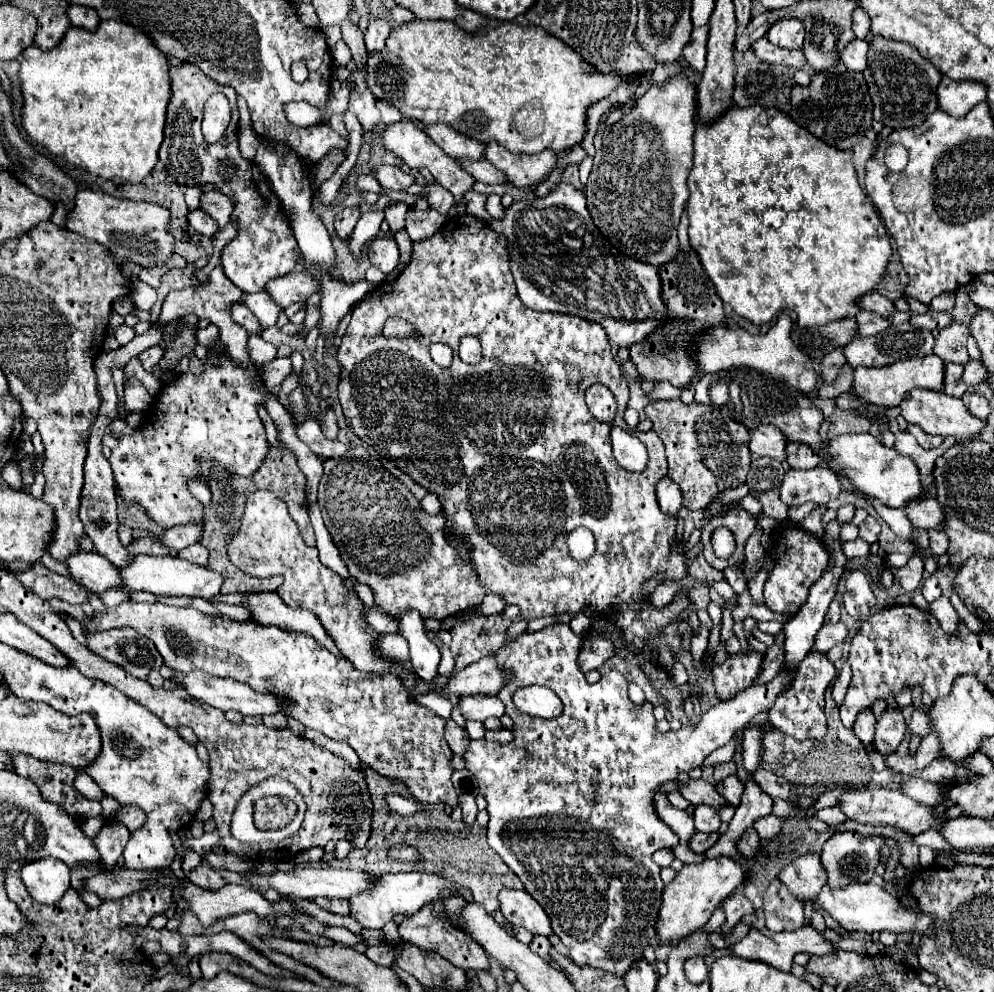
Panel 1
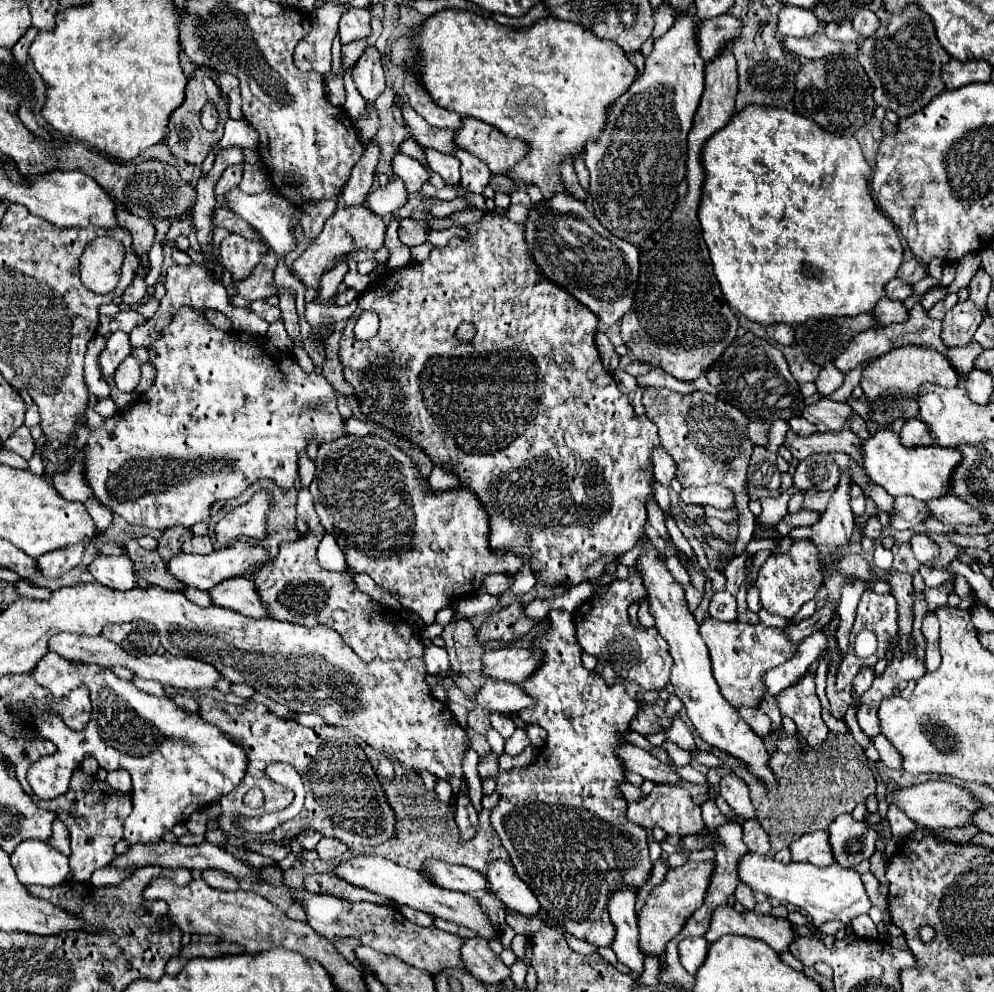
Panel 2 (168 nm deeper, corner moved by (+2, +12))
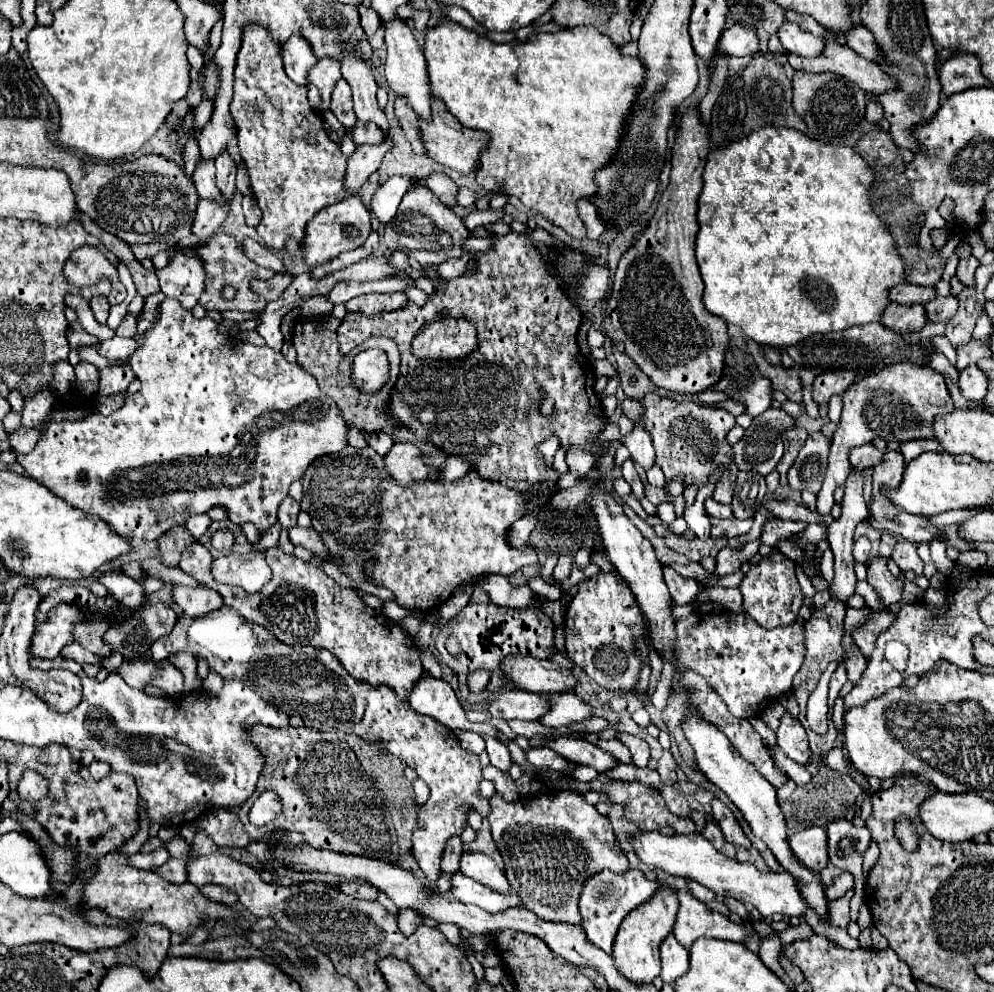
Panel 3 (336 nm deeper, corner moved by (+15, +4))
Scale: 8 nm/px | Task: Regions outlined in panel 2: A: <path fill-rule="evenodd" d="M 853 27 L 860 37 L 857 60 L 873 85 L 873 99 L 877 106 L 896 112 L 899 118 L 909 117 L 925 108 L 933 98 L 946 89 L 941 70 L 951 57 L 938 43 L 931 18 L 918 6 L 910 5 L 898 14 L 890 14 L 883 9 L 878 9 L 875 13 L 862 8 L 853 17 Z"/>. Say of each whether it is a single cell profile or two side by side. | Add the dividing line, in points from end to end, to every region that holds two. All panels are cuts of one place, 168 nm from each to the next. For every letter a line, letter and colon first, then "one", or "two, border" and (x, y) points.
A: two, border (875, 13), (879, 22), (876, 30), (872, 35), (867, 35), (860, 39)

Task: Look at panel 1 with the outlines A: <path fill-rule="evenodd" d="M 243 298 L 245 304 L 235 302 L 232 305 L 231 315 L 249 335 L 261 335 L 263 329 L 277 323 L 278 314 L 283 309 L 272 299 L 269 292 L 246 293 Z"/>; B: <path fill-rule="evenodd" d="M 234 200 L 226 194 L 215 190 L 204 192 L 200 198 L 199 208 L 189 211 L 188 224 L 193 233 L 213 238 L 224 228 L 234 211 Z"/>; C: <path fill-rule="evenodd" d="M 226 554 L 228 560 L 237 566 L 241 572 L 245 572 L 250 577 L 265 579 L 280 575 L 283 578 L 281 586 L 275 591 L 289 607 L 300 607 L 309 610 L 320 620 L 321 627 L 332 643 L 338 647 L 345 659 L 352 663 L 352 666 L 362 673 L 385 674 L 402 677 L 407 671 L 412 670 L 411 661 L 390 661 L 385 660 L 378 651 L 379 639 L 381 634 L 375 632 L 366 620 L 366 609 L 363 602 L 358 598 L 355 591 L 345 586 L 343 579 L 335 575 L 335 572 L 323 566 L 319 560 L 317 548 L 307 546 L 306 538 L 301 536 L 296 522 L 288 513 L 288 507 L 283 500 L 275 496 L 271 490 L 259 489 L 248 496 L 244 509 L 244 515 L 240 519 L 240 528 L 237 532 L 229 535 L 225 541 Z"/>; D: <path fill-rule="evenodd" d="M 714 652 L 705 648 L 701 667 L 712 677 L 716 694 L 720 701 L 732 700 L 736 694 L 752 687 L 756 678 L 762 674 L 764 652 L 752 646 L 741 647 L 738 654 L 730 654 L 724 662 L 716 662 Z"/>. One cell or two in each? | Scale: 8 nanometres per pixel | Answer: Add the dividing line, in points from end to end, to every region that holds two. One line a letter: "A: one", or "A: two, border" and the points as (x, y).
A: two, border (244, 305), (257, 317), (263, 328)
B: two, border (199, 208), (213, 219), (219, 229)
C: one
D: one

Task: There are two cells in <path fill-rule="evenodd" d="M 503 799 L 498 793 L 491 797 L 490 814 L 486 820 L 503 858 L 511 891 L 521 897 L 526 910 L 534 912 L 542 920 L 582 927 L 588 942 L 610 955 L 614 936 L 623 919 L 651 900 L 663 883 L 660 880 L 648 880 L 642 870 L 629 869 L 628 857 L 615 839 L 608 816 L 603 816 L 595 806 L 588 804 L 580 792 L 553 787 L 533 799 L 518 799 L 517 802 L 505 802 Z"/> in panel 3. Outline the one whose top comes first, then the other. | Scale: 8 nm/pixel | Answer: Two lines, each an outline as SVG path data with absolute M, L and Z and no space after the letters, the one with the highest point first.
M549 788L549 791L543 794L539 794L538 797L533 799L518 799L517 802L505 802L500 796L500 794L494 794L490 799L490 814L487 815L486 820L488 820L492 838L495 841L495 845L499 849L504 861L504 871L507 880L509 881L511 891L515 891L521 897L523 907L526 910L530 910L540 916L542 920L547 920L551 922L566 922L569 924L575 924L581 927L581 915L579 913L579 899L581 897L581 889L585 885L585 881L593 876L594 873L601 872L601 870L609 869L615 873L623 873L629 869L628 857L623 852L622 847L619 845L618 841L615 839L615 834L613 833L612 824L608 820L608 816L603 816L600 814L595 806L588 804L583 798L580 792L571 790L568 788Z
M604 869L601 872L594 873L585 881L579 899L581 927L588 942L610 955L614 936L617 934L623 919L638 906L651 900L655 892L662 887L663 883L660 880L652 882L646 878L642 870L638 869L628 869L623 873L615 873L609 869Z

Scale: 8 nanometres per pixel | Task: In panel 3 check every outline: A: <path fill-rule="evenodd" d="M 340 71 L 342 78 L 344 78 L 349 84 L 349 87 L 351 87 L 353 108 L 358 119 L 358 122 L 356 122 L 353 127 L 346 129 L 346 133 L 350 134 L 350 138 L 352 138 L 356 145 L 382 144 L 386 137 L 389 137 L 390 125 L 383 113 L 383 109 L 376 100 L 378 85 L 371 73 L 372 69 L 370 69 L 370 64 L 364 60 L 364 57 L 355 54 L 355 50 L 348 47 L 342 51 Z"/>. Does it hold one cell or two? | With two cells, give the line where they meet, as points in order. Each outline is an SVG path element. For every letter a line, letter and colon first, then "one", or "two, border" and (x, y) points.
A: two, border (358, 121), (372, 122), (385, 137)

